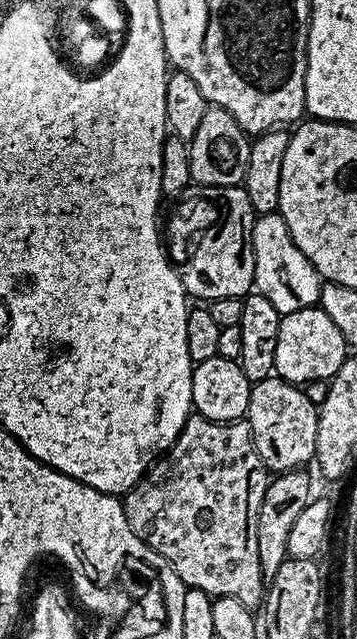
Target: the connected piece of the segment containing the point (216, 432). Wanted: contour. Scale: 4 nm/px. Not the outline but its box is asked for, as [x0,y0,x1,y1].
[123,414,271,610]

